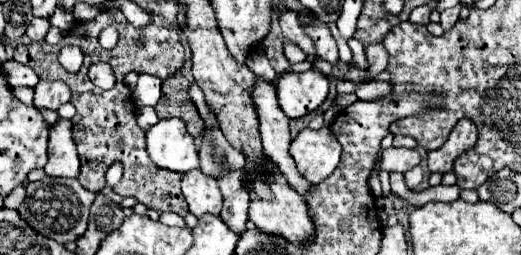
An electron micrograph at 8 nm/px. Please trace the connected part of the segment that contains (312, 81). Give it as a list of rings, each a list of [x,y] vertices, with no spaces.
[[[315,68],[301,74],[287,72],[275,82],[275,90],[285,116],[301,118],[323,104],[329,92],[329,80]]]

